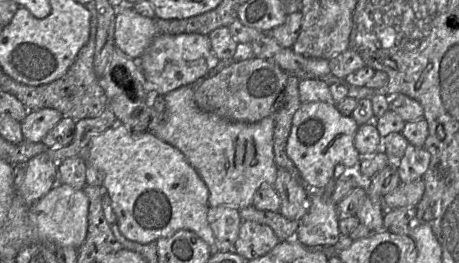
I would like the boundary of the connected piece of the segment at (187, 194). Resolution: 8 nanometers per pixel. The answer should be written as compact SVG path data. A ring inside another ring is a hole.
M120 122L98 136L93 137L84 150L88 164L104 174L103 186L110 196L121 233L129 240L141 244L156 242L181 229L191 230L211 247L216 242L208 223L209 190L197 171L188 163L182 152L162 141L152 132L139 132Z

